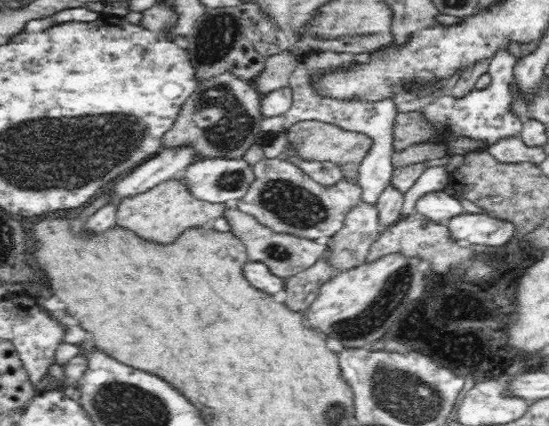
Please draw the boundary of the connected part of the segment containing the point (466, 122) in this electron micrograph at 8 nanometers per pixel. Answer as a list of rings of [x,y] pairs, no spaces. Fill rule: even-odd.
[[[499,50],[495,57],[491,58],[489,63],[489,76],[491,76],[491,85],[481,91],[471,91],[469,97],[453,97],[445,95],[421,108],[419,112],[424,115],[426,121],[433,126],[434,132],[439,136],[438,145],[446,145],[447,138],[469,138],[479,142],[485,142],[482,149],[488,151],[493,144],[505,138],[516,138],[523,131],[523,122],[512,109],[512,103],[515,101],[514,95],[514,68],[518,59],[513,57],[508,50]]]

